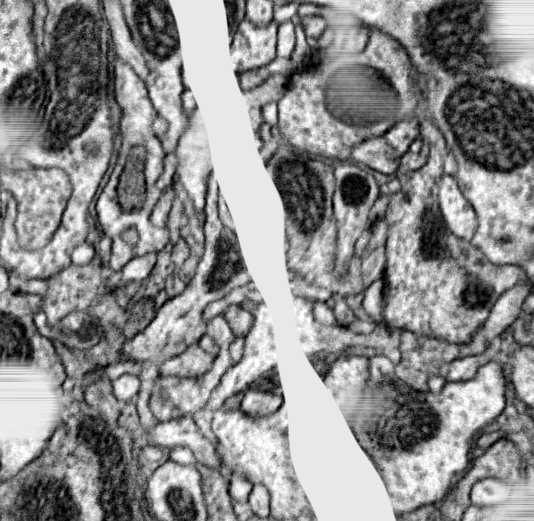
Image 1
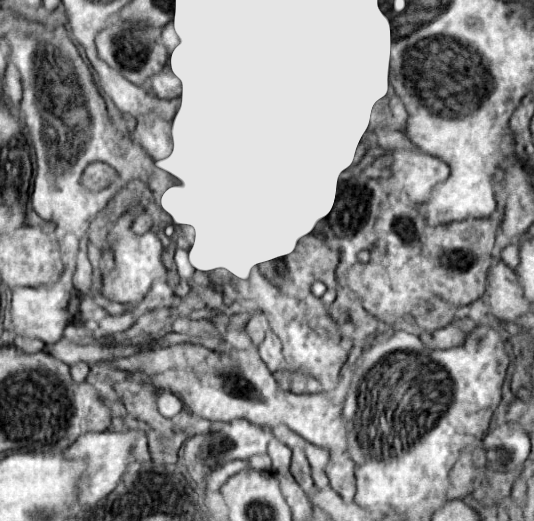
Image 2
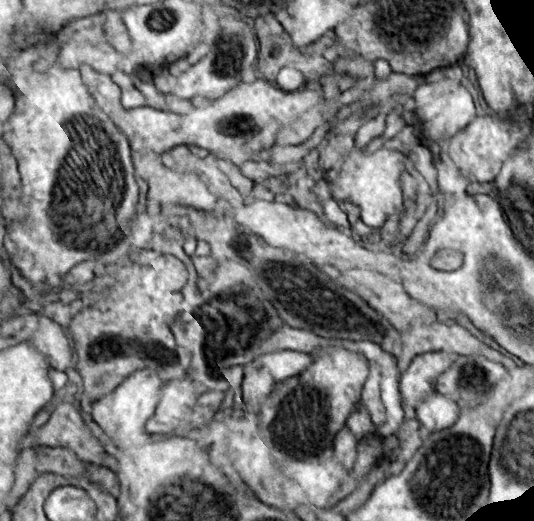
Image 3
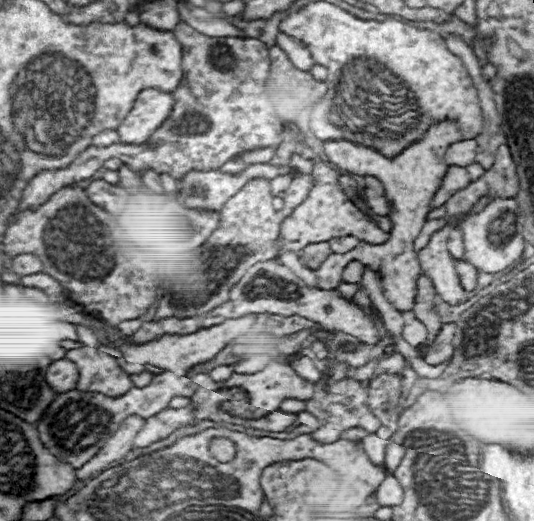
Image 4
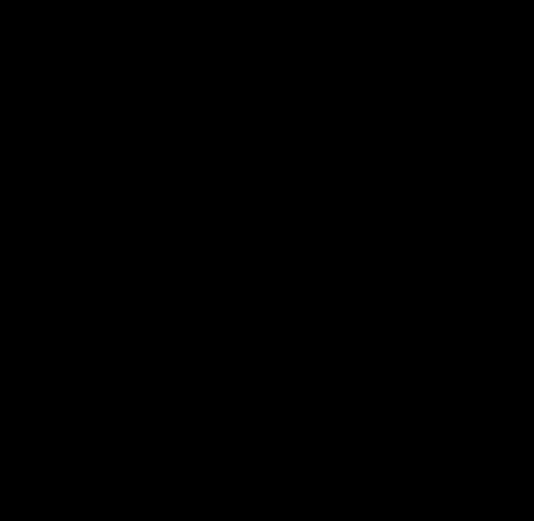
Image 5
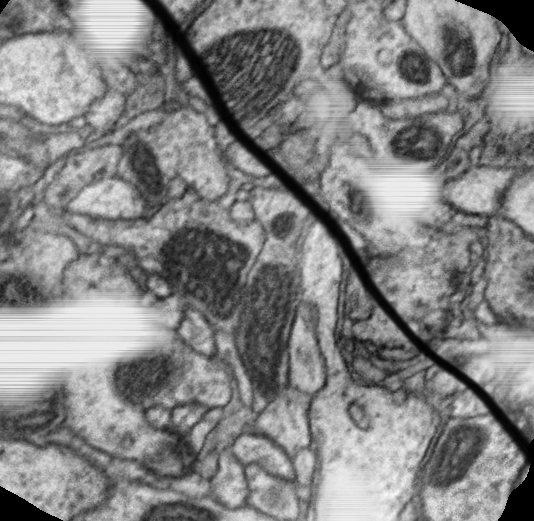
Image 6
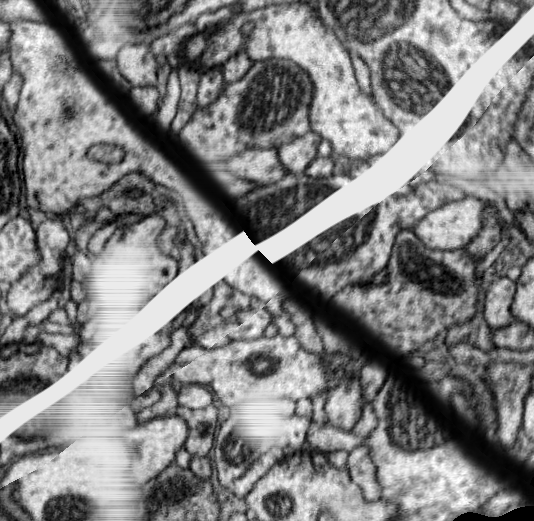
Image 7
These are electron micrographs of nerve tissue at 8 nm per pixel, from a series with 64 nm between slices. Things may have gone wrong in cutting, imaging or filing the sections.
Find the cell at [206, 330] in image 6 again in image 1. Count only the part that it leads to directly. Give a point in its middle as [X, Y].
[378, 155]

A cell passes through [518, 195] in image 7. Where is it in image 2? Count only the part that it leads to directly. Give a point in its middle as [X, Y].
[525, 203]

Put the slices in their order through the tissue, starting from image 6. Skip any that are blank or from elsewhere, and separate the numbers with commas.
6, 7, 3, 2, 4, 1

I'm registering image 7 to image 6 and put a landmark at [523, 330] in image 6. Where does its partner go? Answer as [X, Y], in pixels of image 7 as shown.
[12, 349]

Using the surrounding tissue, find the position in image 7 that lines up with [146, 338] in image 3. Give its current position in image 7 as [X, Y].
[412, 275]

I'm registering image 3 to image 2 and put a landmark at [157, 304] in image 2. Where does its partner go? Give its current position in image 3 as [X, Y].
[341, 165]

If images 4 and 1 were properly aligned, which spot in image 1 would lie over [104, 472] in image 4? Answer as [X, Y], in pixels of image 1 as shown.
[109, 31]

